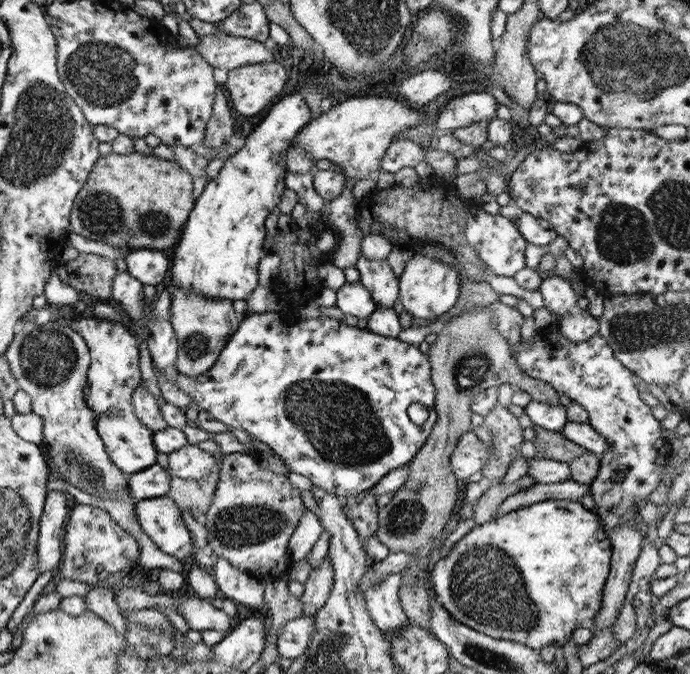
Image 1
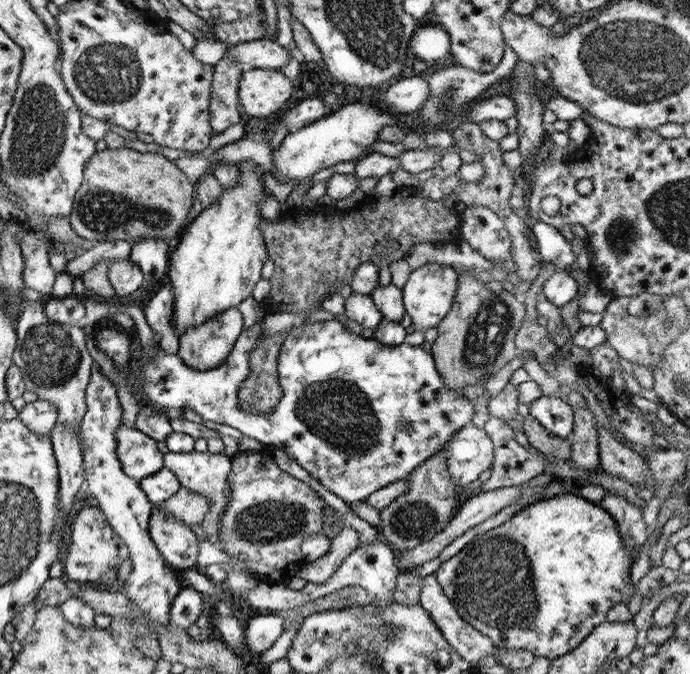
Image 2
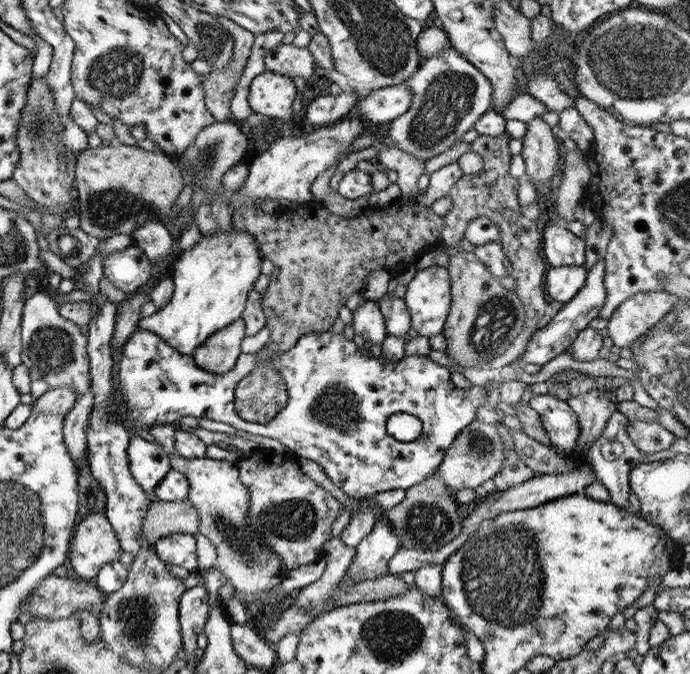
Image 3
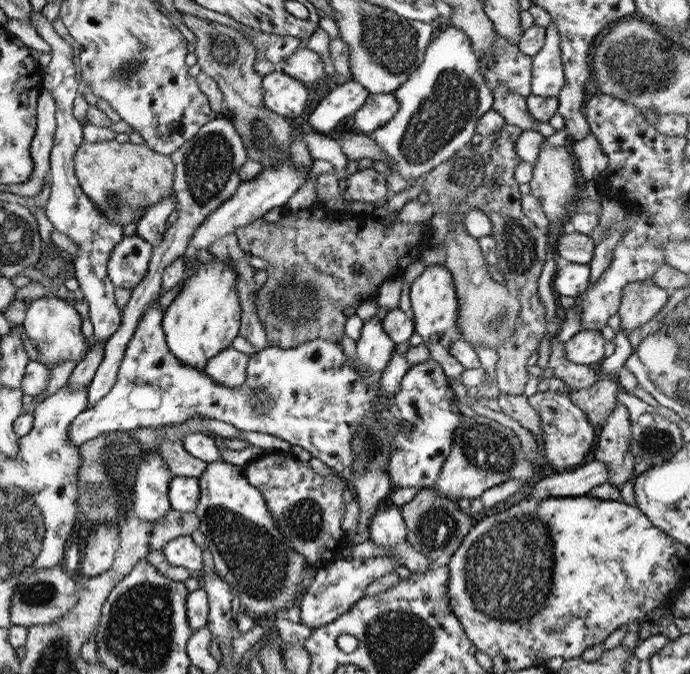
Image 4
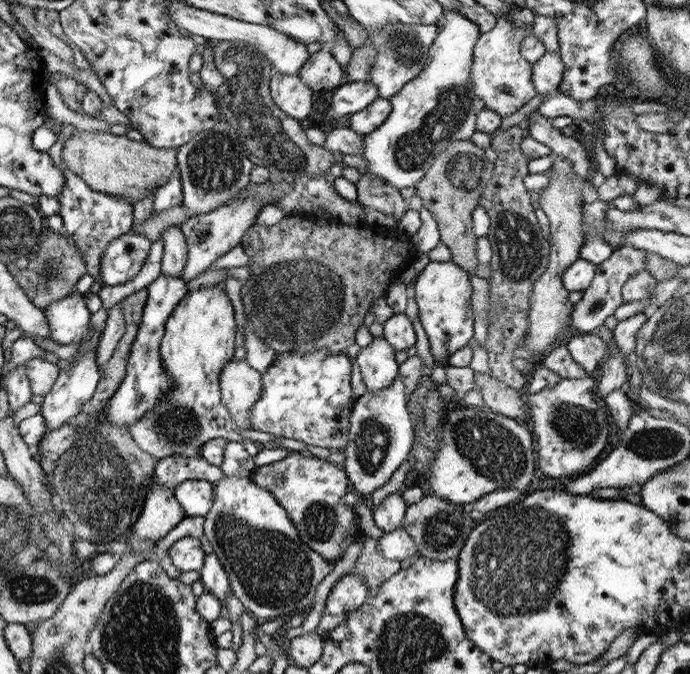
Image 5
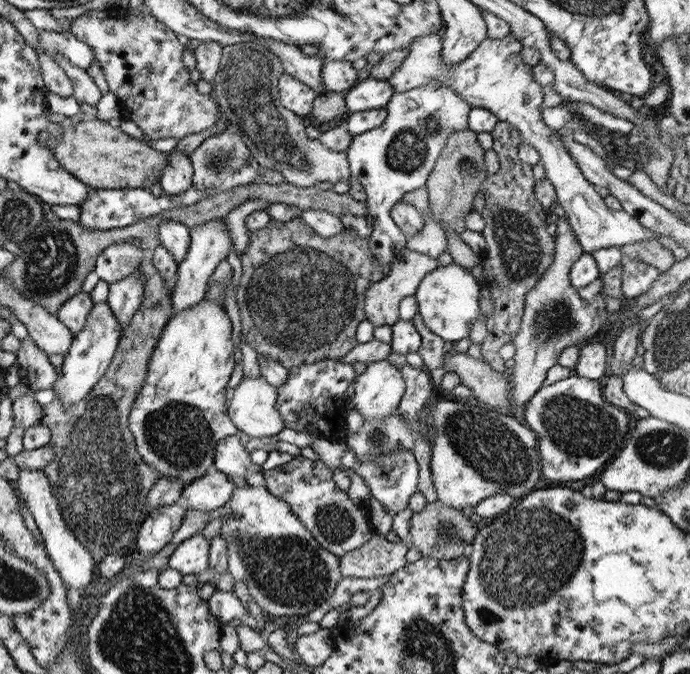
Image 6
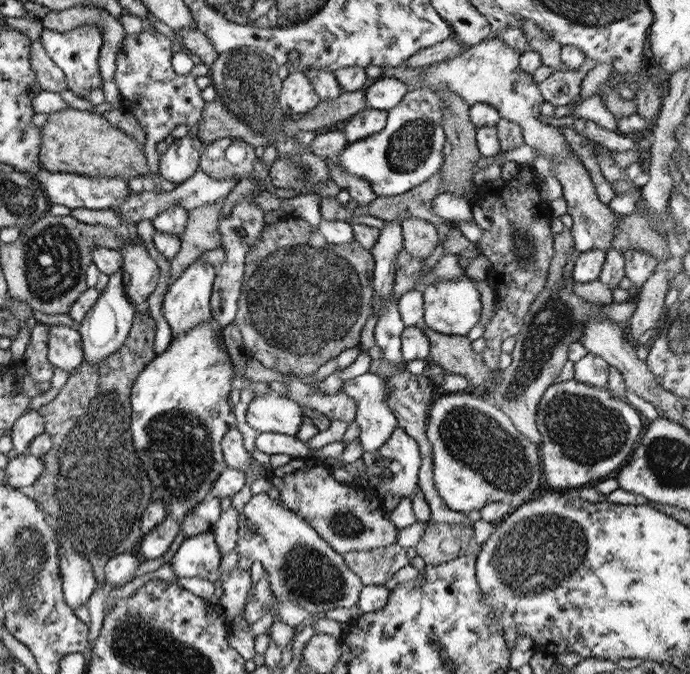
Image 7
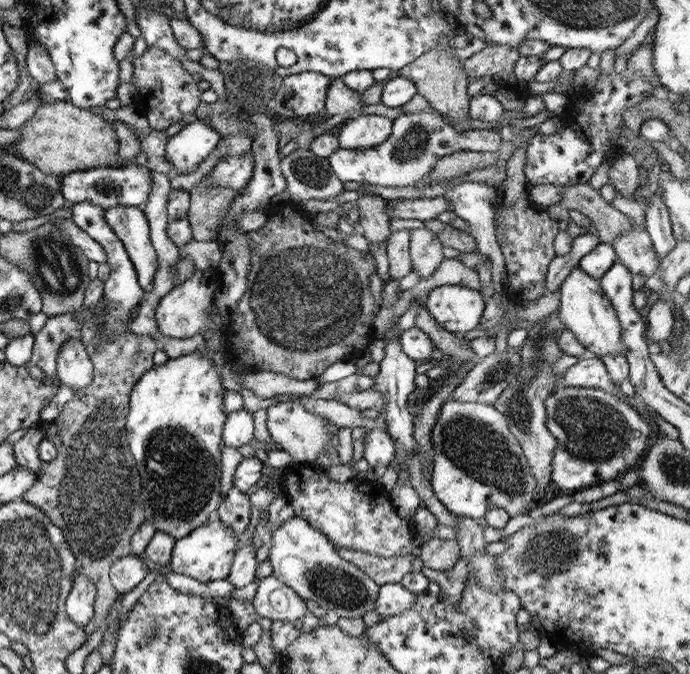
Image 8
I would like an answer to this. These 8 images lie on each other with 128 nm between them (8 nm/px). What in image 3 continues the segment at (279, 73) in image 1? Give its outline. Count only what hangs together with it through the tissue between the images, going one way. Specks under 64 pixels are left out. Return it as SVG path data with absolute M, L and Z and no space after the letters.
M263 71L251 80L247 104L256 118L279 118L288 122L289 130L293 127L291 122L291 105L298 92L292 78L282 74Z

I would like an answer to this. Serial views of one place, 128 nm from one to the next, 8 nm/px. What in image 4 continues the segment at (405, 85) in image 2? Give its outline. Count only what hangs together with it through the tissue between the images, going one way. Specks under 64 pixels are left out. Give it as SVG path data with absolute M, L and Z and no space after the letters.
M396 94L369 95L353 113L352 128L368 135L389 122L397 109Z

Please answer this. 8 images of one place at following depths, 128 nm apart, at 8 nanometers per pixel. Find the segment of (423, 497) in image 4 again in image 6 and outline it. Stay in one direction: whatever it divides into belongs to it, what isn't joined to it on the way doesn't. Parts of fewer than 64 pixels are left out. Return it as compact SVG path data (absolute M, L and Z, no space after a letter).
M437 501L433 504L426 503L421 512L415 512L409 518L408 536L421 556L435 560L451 560L466 554L478 529L479 525L471 524L461 511L446 507Z

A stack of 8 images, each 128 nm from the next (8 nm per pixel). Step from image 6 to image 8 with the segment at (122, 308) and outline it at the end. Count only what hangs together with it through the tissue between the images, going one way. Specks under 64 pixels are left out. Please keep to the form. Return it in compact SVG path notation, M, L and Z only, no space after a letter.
M117 204L105 210L103 218L115 237L122 242L135 271L137 284L143 293L149 292L158 262L149 240L149 226L143 211L138 207Z

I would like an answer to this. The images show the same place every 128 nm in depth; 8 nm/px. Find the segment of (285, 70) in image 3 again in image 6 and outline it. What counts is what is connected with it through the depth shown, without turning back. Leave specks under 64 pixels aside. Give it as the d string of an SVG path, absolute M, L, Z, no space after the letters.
M322 60L320 78L325 91L342 93L344 90L351 90L355 84L359 84L362 74L347 61Z

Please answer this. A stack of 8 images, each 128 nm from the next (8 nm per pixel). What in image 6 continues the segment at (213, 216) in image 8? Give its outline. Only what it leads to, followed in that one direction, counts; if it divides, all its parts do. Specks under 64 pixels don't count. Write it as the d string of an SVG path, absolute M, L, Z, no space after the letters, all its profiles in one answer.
M156 272L144 282L139 308L132 314L128 325L118 338L118 345L112 354L110 365L92 389L77 402L68 404L66 408L62 407L56 397L41 407L40 421L50 431L50 443L53 449L53 459L41 472L49 482L61 519L75 535L77 542L93 557L94 570L97 570L97 563L103 560L104 556L127 548L129 542L134 540L140 522L145 518L143 510L147 494L160 478L137 454L127 424L132 402L144 381L146 364L164 324L172 314L173 308L168 290L164 288L164 280Z

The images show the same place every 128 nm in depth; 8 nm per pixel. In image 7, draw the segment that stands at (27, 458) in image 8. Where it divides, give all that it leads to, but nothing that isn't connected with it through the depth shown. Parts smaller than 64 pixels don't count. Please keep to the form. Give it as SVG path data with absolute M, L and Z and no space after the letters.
M27 409L11 426L11 443L18 456L28 453L29 442L44 432L42 416L38 411Z

